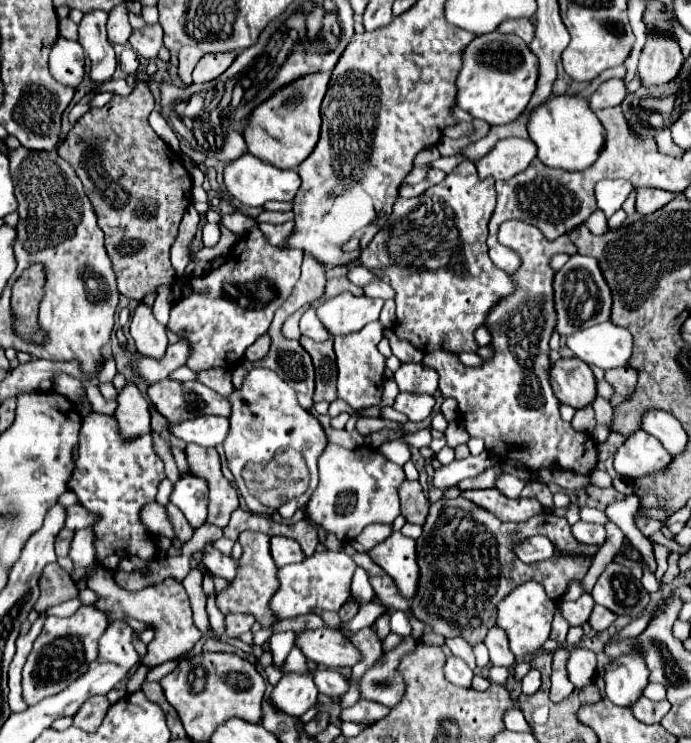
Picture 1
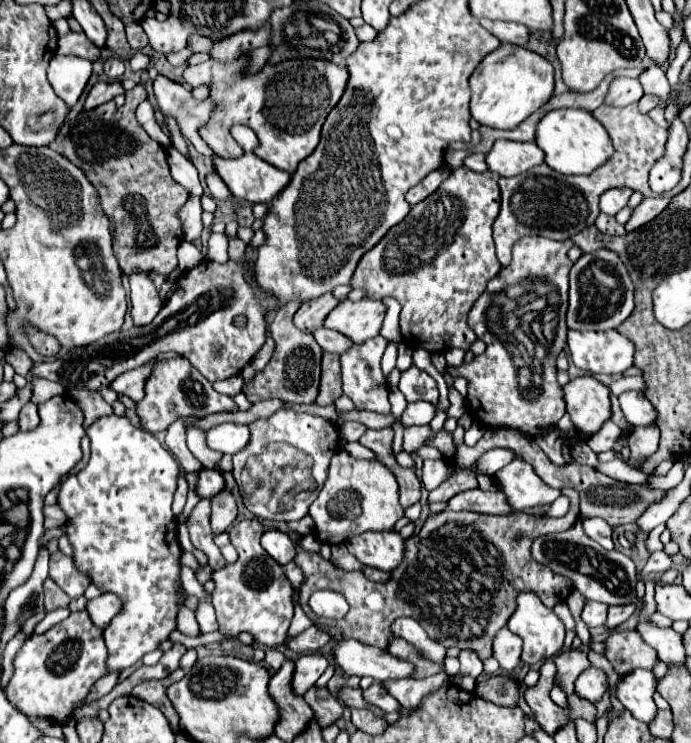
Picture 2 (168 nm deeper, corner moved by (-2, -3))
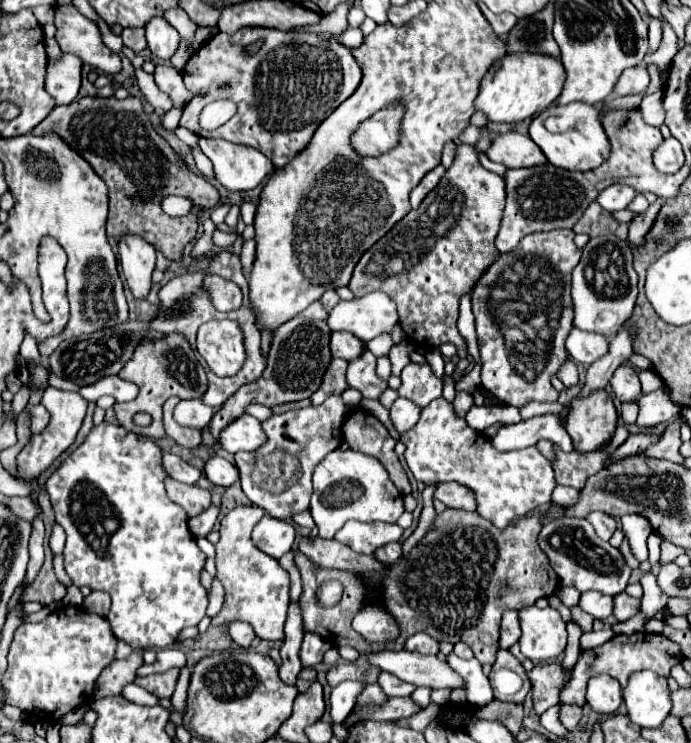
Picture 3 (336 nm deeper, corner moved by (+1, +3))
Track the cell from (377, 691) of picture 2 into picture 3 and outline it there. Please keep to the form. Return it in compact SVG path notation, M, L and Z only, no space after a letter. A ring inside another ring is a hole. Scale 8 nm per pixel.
M382 672L382 674L378 676L378 684L380 684L380 688L384 690L384 694L386 694L388 698L410 696L410 694L416 690L416 686L410 686L408 682L402 682L402 680L394 678L392 674L386 674L386 672Z

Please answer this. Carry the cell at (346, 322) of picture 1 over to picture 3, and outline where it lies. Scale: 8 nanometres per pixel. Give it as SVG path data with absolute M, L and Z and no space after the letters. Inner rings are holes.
M382 292L338 302L330 310L326 322L330 330L346 330L362 342L372 340L380 332L390 332L394 344L399 344L406 338L394 302Z

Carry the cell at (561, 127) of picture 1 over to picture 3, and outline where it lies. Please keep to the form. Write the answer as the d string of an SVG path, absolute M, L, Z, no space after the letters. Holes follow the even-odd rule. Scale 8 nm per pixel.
M584 102L546 108L532 120L530 138L544 150L544 156L550 164L566 170L592 170L600 166L610 154L608 136L604 134L604 128L600 124L600 110Z

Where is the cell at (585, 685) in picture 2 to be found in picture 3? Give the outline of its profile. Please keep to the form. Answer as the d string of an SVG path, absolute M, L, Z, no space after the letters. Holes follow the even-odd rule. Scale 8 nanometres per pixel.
M598 674L588 680L588 690L586 690L586 702L590 708L594 708L598 714L612 714L620 704L622 704L622 688L618 680Z

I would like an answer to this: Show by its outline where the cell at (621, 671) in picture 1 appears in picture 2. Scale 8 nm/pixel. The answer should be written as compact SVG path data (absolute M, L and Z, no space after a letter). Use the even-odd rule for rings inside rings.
M635 670L623 676L617 686L617 698L621 704L641 722L653 722L657 716L657 706L653 694L657 690L657 678L651 670Z

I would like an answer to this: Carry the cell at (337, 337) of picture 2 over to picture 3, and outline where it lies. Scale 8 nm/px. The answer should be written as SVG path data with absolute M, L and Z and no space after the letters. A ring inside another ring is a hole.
M332 332L332 336L330 336L332 356L344 358L344 360L356 358L362 352L362 346L364 346L364 342L354 338L354 334L350 334L350 332Z

